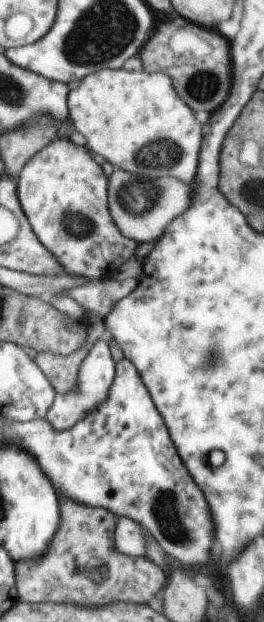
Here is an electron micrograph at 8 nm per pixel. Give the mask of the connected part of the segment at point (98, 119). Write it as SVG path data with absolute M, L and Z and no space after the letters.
M105 69L93 73L71 91L69 108L71 109L70 120L86 140L89 151L101 155L115 168L147 178L174 176L185 182L194 181L196 168L199 165L199 154L202 152L200 149L202 126L194 120L191 108L176 95L166 74L162 72L148 74L144 69L141 72Z

